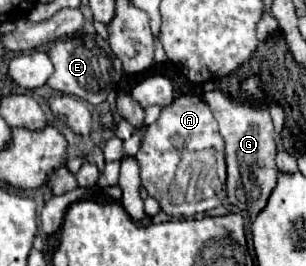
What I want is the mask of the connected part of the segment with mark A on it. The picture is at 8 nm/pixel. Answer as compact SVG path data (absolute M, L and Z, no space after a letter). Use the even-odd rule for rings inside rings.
M179 96L173 100L171 106L165 106L161 110L161 116L157 118L155 124L151 124L145 132L145 140L141 144L141 150L137 152L137 162L141 166L141 182L145 186L145 190L149 192L149 196L153 196L159 204L161 210L169 216L193 216L197 212L205 212L209 208L219 206L219 196L217 198L209 198L209 200L201 200L197 204L171 204L169 202L169 186L175 178L175 170L179 164L179 144L185 144L187 150L215 150L215 158L217 158L217 174L221 184L225 182L225 158L223 158L223 138L219 134L219 126L209 110L209 106L199 98L199 96Z

